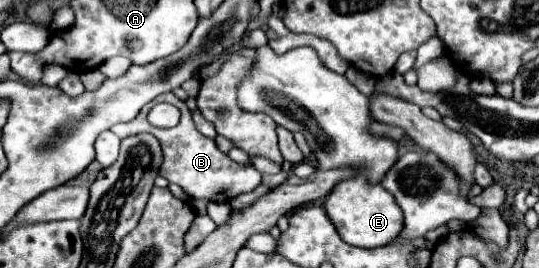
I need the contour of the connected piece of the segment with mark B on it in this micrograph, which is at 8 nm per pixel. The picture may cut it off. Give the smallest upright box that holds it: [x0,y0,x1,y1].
[111,92,261,202]

